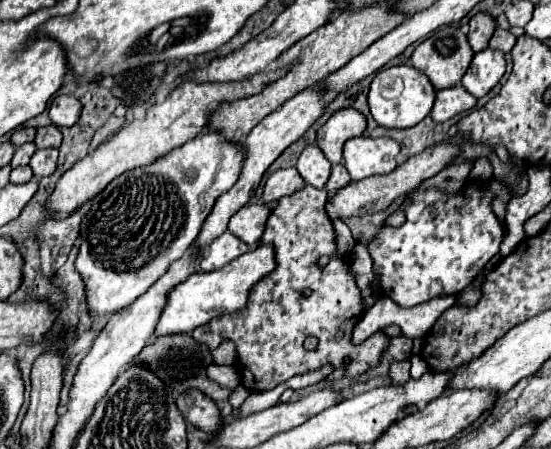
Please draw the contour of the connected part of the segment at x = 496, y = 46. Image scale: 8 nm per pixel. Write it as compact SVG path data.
M496 28L494 36L490 38L488 48L492 48L492 50L500 50L500 52L508 54L508 52L512 50L514 44L516 44L516 36L514 36L514 34L510 34L510 32L504 30L504 28Z

